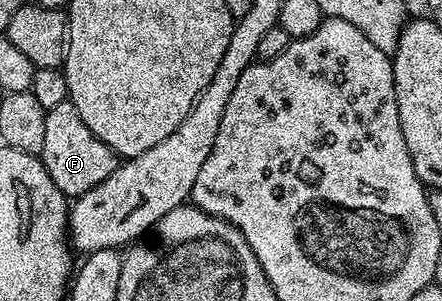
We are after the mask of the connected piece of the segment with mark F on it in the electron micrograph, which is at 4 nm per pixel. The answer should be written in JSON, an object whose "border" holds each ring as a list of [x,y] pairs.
{"border":[[[66,101],[63,105],[55,105],[55,109],[46,111],[46,124],[43,132],[43,149],[39,156],[41,163],[47,169],[51,181],[59,185],[66,197],[76,197],[95,189],[119,165],[119,156],[109,148],[87,125],[83,125],[83,117],[75,109],[75,105]]]}

